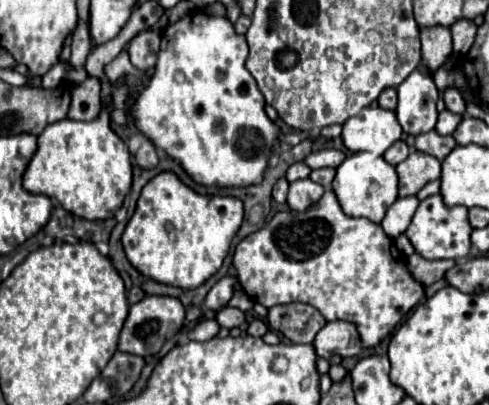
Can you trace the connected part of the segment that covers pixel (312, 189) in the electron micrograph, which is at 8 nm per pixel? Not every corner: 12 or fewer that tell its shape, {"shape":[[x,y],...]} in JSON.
{"shape":[[312,179],[290,183],[288,207],[304,211],[316,203],[324,187]]}

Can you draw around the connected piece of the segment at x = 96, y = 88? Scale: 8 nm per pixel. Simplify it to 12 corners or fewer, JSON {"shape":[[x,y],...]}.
{"shape":[[76,83],[68,119],[92,121],[100,115],[100,83]]}

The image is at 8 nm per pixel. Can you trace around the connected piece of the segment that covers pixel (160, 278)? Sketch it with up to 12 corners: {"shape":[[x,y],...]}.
{"shape":[[174,173],[144,185],[122,233],[144,277],[196,289],[244,207]]}

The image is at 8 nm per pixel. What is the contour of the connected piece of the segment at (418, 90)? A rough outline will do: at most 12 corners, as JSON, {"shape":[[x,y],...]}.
{"shape":[[412,71],[398,87],[396,117],[410,135],[436,125],[438,89]]}

